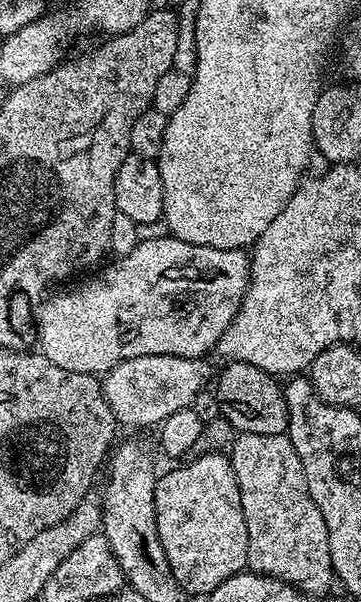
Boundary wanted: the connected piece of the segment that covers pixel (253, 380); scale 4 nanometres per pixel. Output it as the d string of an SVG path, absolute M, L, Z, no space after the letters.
M230 362L218 378L216 397L221 417L244 434L280 434L286 430L288 412L283 387L278 386L279 379L273 374L266 374L260 368L243 362Z

